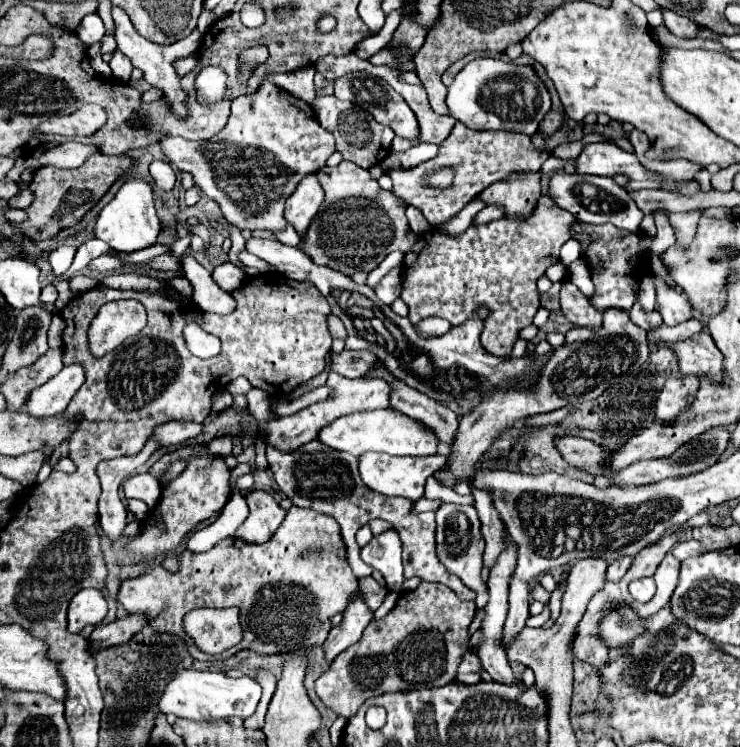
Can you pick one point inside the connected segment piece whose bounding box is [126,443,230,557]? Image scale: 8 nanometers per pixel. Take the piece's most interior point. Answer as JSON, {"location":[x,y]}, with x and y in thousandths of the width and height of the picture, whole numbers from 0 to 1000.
{"location":[272,656]}

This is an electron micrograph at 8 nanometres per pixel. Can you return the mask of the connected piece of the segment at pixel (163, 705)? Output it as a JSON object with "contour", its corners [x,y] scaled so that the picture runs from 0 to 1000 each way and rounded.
{"contour":[[[249,896],[243,901],[235,901],[230,914],[219,925],[214,938],[214,952],[222,957],[235,954],[246,963],[259,963],[259,965],[289,965],[289,963],[303,963],[308,957],[322,957],[330,963],[346,952],[349,938],[351,938],[351,917],[338,906],[311,909],[303,901],[292,898]]]}

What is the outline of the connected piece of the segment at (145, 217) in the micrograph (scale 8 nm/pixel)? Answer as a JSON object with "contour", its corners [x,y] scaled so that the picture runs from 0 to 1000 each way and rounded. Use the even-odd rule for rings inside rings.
{"contour":[[[192,237],[173,240],[157,258],[157,264],[135,282],[130,301],[127,301],[127,317],[143,323],[151,333],[162,339],[178,339],[195,331],[203,331],[211,323],[211,315],[216,312],[216,293],[208,280],[205,269],[205,250]]]}

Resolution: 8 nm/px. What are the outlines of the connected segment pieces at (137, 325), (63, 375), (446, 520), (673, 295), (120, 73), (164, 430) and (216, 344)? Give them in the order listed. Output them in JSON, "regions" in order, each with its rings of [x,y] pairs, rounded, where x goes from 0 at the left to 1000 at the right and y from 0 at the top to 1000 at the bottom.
{"regions":[[[[189,403],[141,406],[119,438],[122,473],[135,481],[154,470],[170,451],[189,446],[197,438],[197,416]]],[[[108,489],[86,491],[68,510],[62,510],[57,518],[43,523],[35,542],[38,556],[59,561],[86,553],[95,534],[100,531],[100,523],[108,521],[111,513],[114,513],[114,494]]],[[[597,673],[589,684],[589,740],[597,756],[616,770],[627,783],[632,783],[643,794],[643,813],[654,813],[659,805],[659,783],[651,775],[651,740],[654,722],[649,714],[649,697],[643,681],[635,676],[614,676]]],[[[886,373],[886,395],[889,395],[889,416],[900,435],[916,435],[935,424],[932,406],[892,373]]],[[[154,68],[151,71],[151,79],[149,79],[149,92],[154,95],[154,103],[159,103],[162,108],[168,108],[168,111],[173,111],[173,103],[176,103],[176,95],[178,95],[178,84],[176,84],[176,79],[165,71],[165,68]]],[[[224,564],[205,574],[205,588],[211,588],[219,598],[249,593],[273,580],[273,569],[268,566],[243,566],[243,564]]],[[[254,432],[254,438],[249,440],[249,454],[254,459],[257,473],[270,478],[270,481],[292,478],[297,473],[297,465],[300,465],[297,454],[273,443],[270,438],[265,438],[265,432]]]]}

